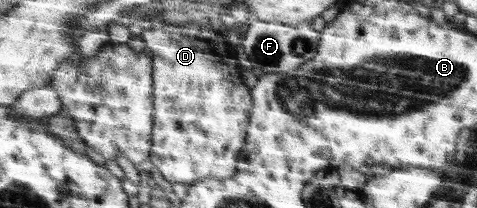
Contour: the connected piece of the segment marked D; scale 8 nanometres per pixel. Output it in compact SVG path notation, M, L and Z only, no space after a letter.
M210 25L145 27L141 37L153 53L155 67L157 121L151 165L155 165L170 183L184 183L189 187L204 178L232 177L237 172L237 159L246 139L246 126L253 107L251 89L242 81L242 69L238 65L235 46L224 41L224 35L220 37Z

